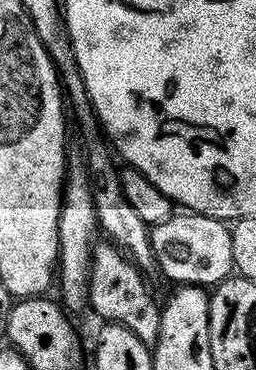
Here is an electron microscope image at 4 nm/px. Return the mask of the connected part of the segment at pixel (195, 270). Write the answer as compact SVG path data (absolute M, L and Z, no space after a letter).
M172 213L165 221L154 224L150 232L159 275L172 279L172 284L211 289L232 274L235 262L231 227L224 220L194 213Z

